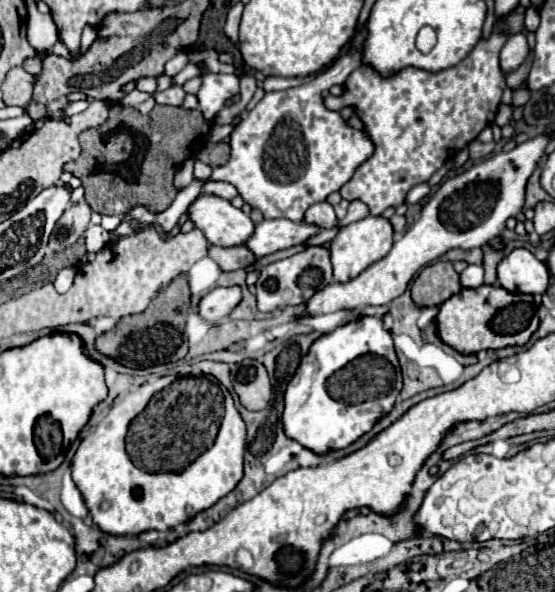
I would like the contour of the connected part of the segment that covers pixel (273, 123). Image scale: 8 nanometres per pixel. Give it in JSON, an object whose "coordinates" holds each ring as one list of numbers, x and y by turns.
{"coordinates":[[364,24,356,32,350,50,308,84,264,94,232,132,230,160,214,168,206,180,230,182,238,188,244,202,262,210,264,218,288,218,292,222,302,222,308,206,324,202,330,192,340,190,352,178,356,166,372,156,374,146,362,130,346,126,338,112,326,110,320,94,324,92,322,82,344,82,362,64,366,34]]}

